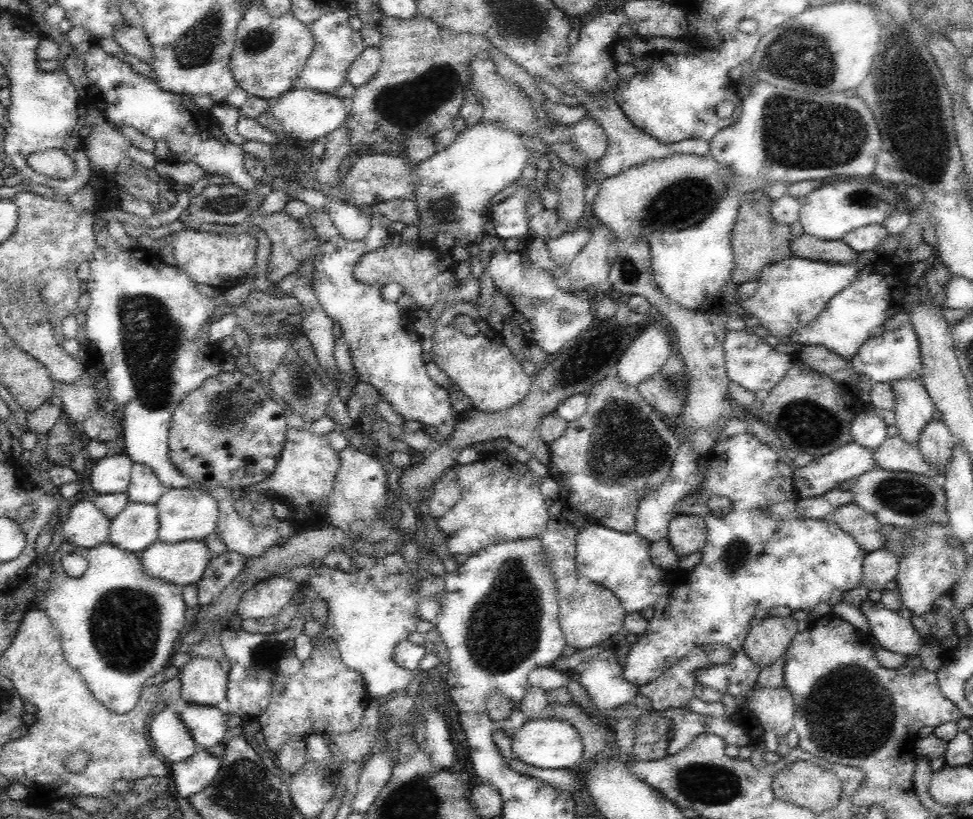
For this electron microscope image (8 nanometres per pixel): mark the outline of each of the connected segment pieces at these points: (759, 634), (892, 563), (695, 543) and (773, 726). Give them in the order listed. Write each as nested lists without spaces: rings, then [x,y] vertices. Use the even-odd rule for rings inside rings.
[[[767,616],[760,624],[751,626],[744,644],[744,652],[762,669],[770,666],[788,650],[798,632],[797,620],[787,617]]]
[[[885,548],[867,554],[863,563],[863,577],[861,586],[869,590],[877,588],[884,589],[884,585],[895,580],[899,569],[900,560]]]
[[[677,514],[670,520],[667,537],[676,555],[682,557],[702,552],[705,548],[707,528],[702,517]]]
[[[754,685],[745,697],[745,705],[753,712],[753,719],[766,731],[771,730],[779,738],[786,737],[793,729],[795,713],[790,690],[784,685],[777,688]]]

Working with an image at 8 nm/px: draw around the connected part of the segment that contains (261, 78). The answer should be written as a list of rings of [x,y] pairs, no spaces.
[[[255,4],[238,21],[237,37],[230,55],[234,81],[249,95],[273,99],[294,88],[314,46],[312,31],[291,10],[274,16],[264,4]]]

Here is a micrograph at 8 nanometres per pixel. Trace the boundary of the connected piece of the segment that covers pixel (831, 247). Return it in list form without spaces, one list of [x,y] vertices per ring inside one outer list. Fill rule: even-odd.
[[[804,233],[793,238],[789,245],[794,257],[840,264],[854,264],[858,260],[856,251],[850,248],[843,238],[840,240],[820,240]]]

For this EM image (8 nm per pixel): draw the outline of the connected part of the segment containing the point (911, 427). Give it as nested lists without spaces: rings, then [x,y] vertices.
[[[900,379],[891,382],[895,400],[895,424],[905,442],[918,446],[925,427],[936,409],[920,379]]]

